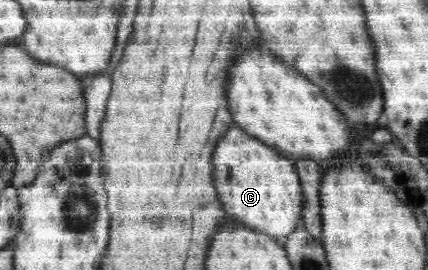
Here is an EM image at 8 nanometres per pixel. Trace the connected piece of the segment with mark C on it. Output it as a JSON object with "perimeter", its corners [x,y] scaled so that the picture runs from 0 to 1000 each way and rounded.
{"perimeter":[[[561,467],[542,470],[521,511],[523,519],[505,530],[505,637],[500,637],[502,693],[521,774],[533,800],[547,800],[572,841],[614,859],[657,893],[706,833],[708,700],[689,604],[610,519],[584,504]]]}

